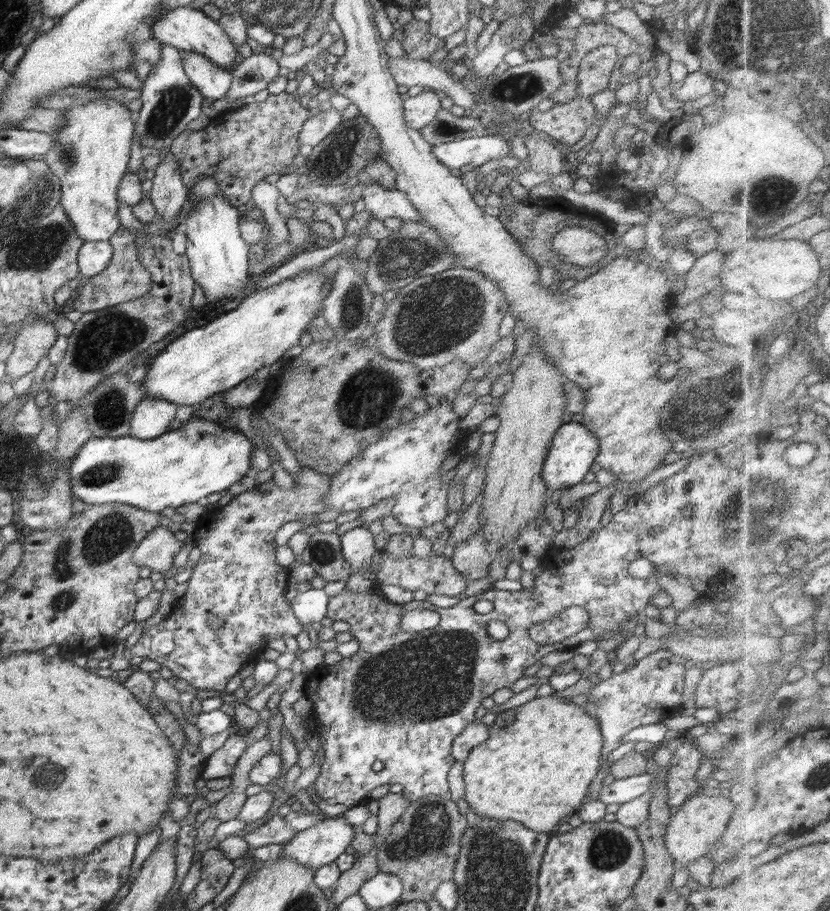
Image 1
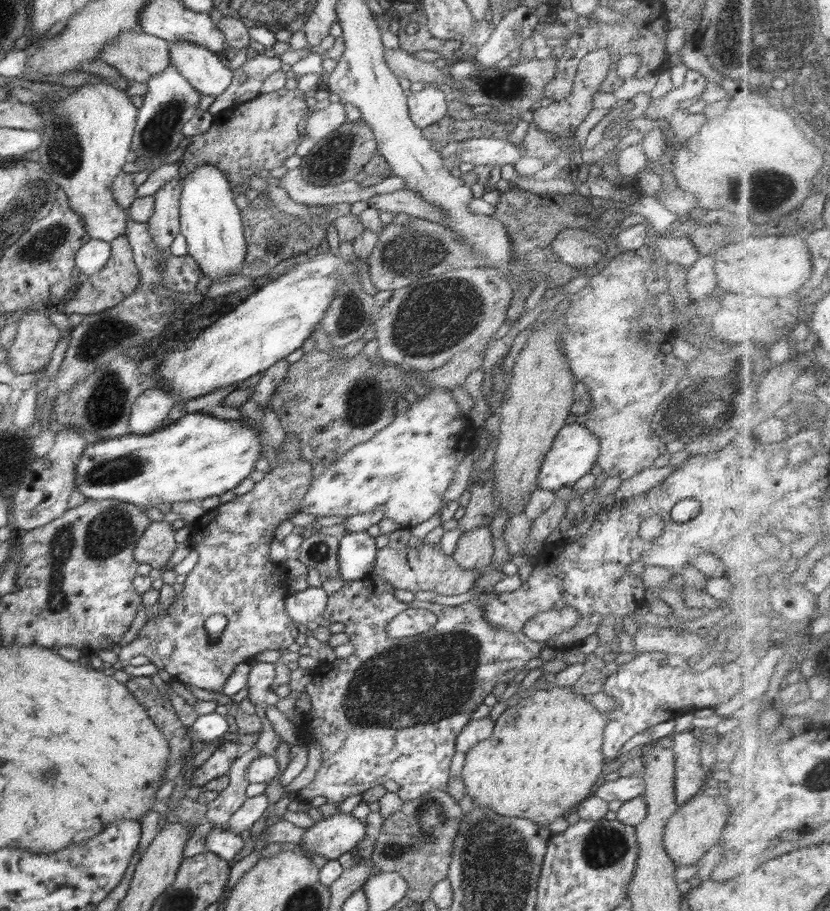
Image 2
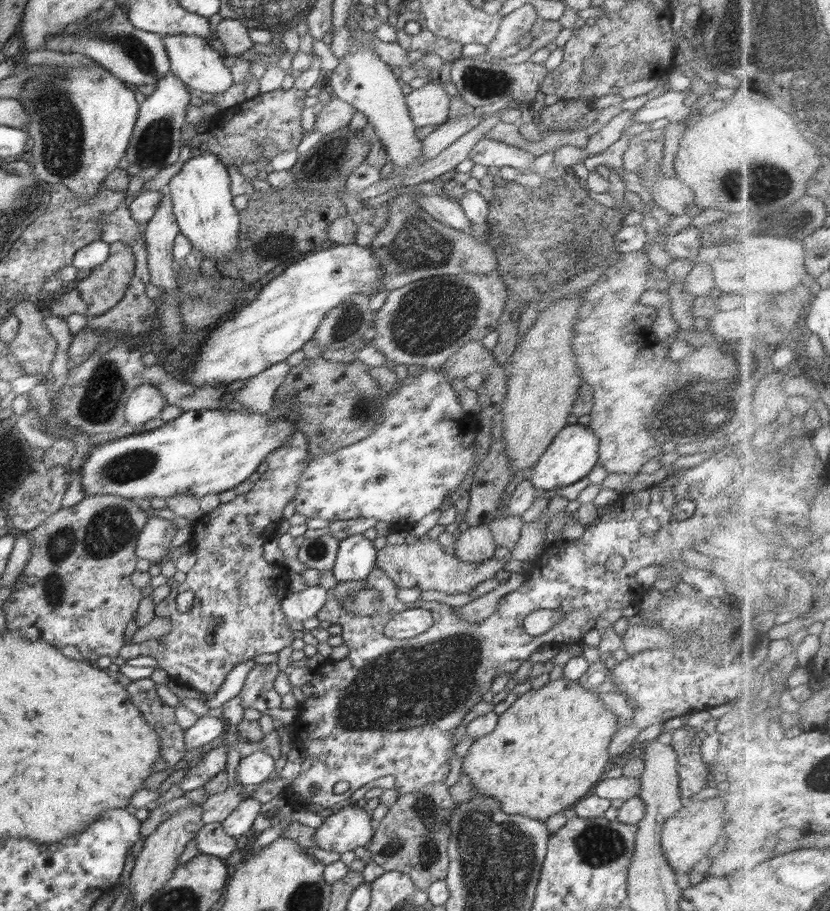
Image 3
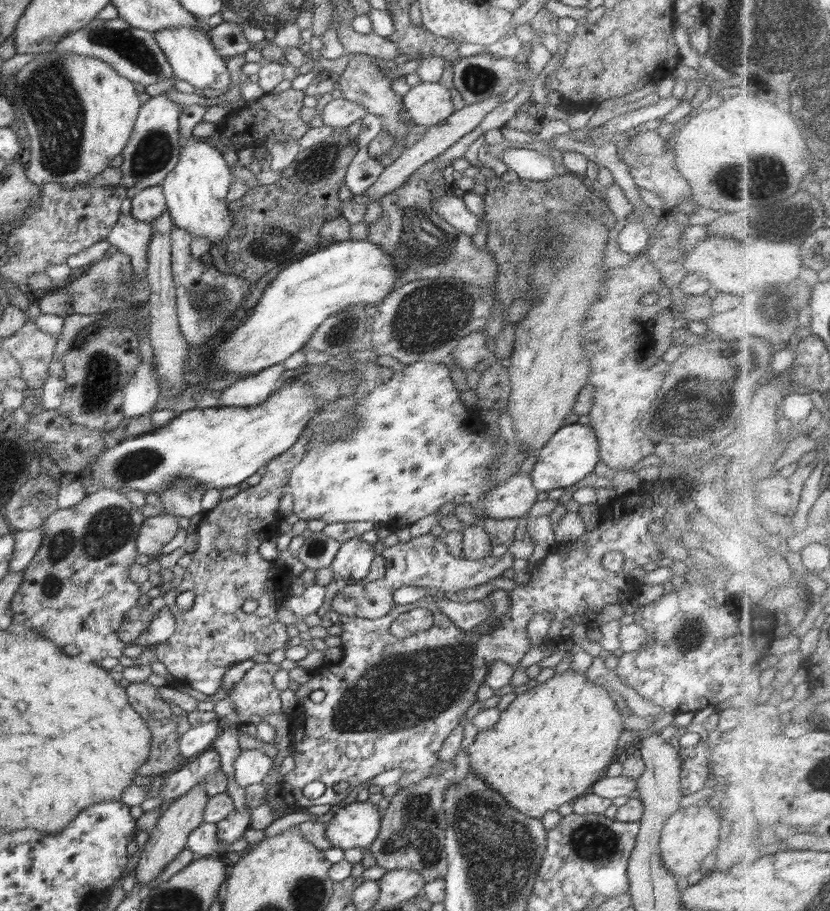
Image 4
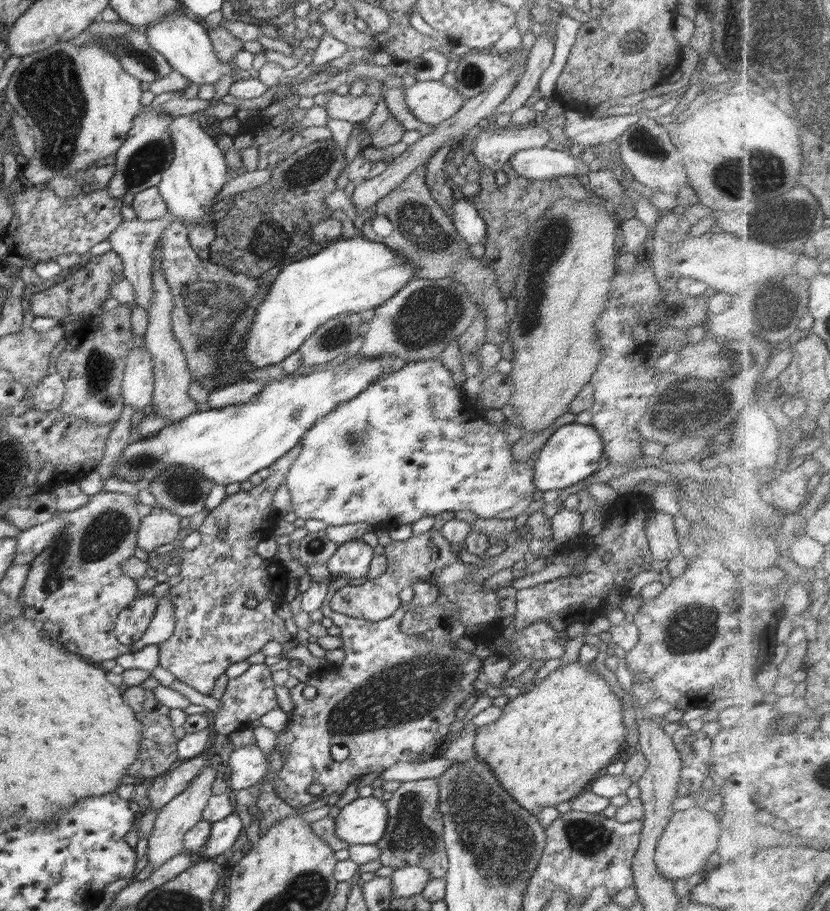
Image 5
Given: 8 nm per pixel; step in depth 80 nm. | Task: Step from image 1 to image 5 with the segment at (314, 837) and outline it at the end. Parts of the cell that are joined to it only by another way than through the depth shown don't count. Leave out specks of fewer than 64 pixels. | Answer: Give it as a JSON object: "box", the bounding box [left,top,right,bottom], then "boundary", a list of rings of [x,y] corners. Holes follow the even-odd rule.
{"box":[334,795,387,844],"boundary":[[[371,795],[346,804],[335,818],[334,834],[346,844],[376,844],[387,825],[386,801]]]}

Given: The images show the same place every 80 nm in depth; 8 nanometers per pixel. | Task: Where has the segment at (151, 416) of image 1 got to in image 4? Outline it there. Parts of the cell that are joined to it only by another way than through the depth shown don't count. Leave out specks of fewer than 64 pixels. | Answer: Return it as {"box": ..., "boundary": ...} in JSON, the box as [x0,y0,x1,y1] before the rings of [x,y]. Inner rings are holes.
{"box":[123,362,161,419],"boundary":[[[152,362],[141,363],[131,376],[124,389],[123,414],[126,419],[136,418],[154,410],[156,402],[161,398],[157,379],[153,375]]]}

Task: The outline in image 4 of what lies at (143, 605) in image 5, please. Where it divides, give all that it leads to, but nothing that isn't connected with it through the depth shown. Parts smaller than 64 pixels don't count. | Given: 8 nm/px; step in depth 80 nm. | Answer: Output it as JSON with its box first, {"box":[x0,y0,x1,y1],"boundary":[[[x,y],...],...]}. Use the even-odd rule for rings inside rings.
{"box":[118,430,313,695],"boundary":[[[304,430],[284,454],[266,464],[267,472],[261,476],[259,484],[241,490],[230,499],[221,499],[214,509],[205,513],[196,530],[198,548],[192,552],[192,563],[186,568],[181,584],[161,597],[150,598],[146,606],[130,609],[122,619],[118,638],[130,646],[160,609],[168,606],[176,619],[176,632],[166,642],[154,644],[154,649],[156,659],[166,666],[177,683],[207,695],[216,694],[224,674],[232,666],[256,654],[270,655],[289,644],[287,626],[278,620],[277,612],[288,596],[290,578],[286,578],[273,561],[262,558],[258,547],[263,540],[275,535],[282,519],[280,499],[287,491],[291,472],[306,454],[311,438],[313,435]],[[186,590],[194,592],[195,600],[190,610],[183,611],[176,604],[176,597]],[[246,600],[258,602],[258,608],[250,614],[242,610]]]}

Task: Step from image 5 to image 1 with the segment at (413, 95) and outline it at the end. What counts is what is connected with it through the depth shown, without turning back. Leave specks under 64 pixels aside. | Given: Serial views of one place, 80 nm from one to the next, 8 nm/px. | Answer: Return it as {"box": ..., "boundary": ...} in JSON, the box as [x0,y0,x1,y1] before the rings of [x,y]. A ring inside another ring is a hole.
{"box":[403,89,442,132],"boundary":[[[425,89],[419,95],[404,99],[403,114],[405,114],[406,125],[421,132],[434,120],[436,113],[440,112],[441,97],[442,94]]]}

